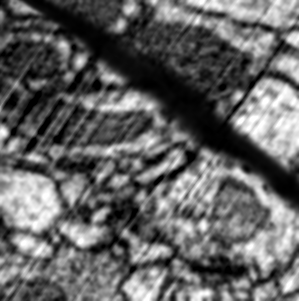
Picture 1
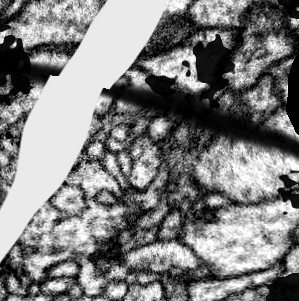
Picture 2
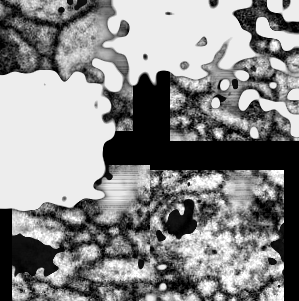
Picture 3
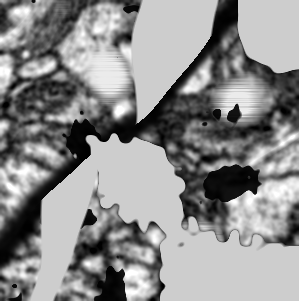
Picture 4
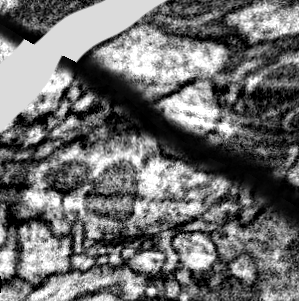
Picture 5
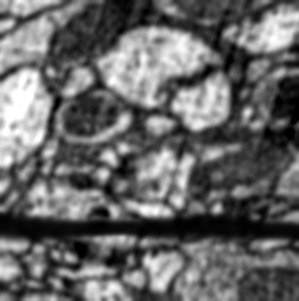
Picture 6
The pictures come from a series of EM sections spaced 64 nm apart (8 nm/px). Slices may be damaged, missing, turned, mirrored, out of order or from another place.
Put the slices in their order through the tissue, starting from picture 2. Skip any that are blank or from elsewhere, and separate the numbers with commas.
2, 3, 4, 6, 1, 5

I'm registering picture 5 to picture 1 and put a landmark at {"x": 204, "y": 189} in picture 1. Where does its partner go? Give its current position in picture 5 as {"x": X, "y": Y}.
{"x": 150, "y": 183}

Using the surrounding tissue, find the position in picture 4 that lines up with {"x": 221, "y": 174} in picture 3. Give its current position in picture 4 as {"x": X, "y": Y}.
{"x": 18, "y": 142}

